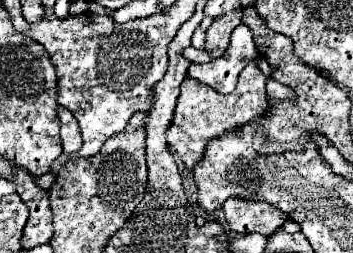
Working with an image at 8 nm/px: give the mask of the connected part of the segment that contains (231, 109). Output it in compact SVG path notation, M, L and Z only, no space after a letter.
M256 61L248 63L242 69L236 89L228 95L218 95L212 87L206 87L204 83L192 79L188 75L182 81L180 89L182 91L180 91L180 97L178 97L178 105L176 105L176 111L174 111L172 125L166 133L166 141L172 147L172 151L176 151L180 155L180 159L184 161L184 165L188 169L194 169L194 165L200 161L200 157L204 155L204 149L206 149L210 139L214 139L216 135L222 135L226 129L240 127L240 125L246 125L250 121L256 121L268 109L266 77L256 67Z

